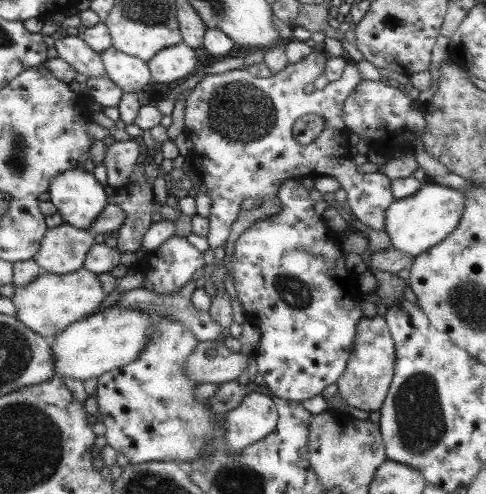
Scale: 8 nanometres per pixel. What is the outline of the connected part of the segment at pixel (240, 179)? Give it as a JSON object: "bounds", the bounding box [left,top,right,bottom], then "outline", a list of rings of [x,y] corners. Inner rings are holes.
{"bounds":[183,47,394,251],"outline":[[[315,47],[314,51],[303,60],[287,63],[283,70],[267,78],[253,76],[246,68],[232,69],[220,74],[206,74],[186,96],[183,133],[193,144],[189,158],[190,169],[200,183],[205,185],[204,193],[211,199],[211,209],[206,219],[208,223],[206,239],[211,251],[226,245],[231,225],[239,215],[243,200],[259,198],[261,203],[273,201],[278,197],[278,189],[285,180],[301,180],[321,174],[331,176],[347,193],[346,204],[355,220],[365,224],[367,229],[383,231],[386,210],[394,202],[390,178],[378,172],[373,174],[355,172],[355,164],[349,158],[349,146],[347,146],[348,128],[342,119],[343,103],[361,80],[357,67],[354,62],[347,62],[342,75],[337,80],[328,82],[322,89],[315,89],[309,96],[303,92],[303,86],[312,82],[322,72],[325,61],[321,49]],[[303,114],[317,114],[324,118],[323,129],[306,145],[297,143],[292,135],[292,124]]]}

